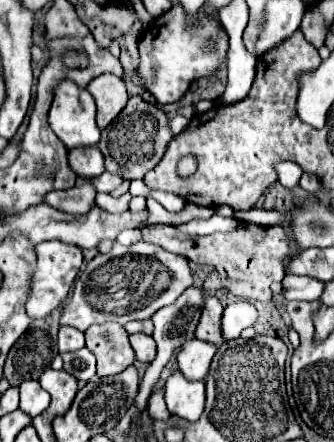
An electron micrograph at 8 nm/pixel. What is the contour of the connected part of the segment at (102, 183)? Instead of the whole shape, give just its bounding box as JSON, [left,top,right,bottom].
[86,172,122,192]

